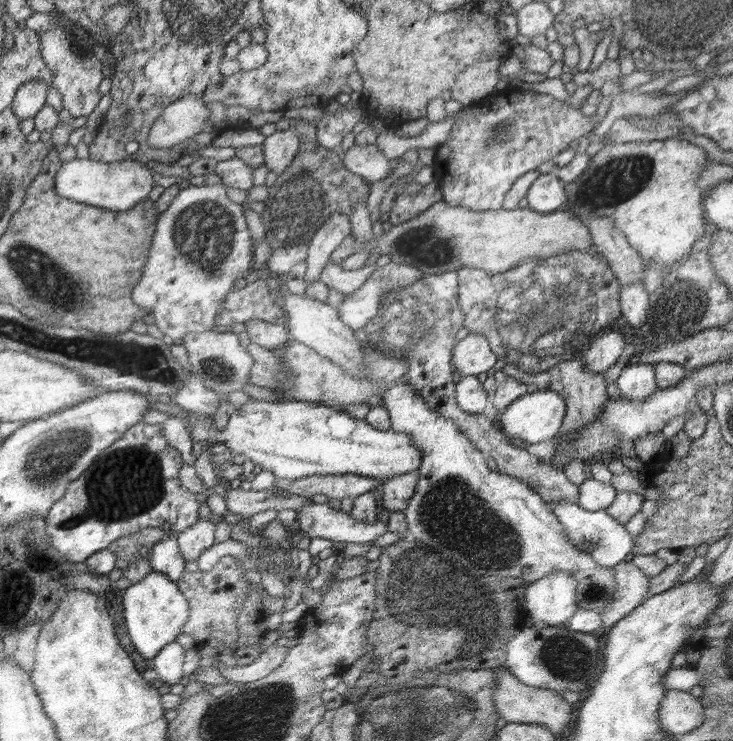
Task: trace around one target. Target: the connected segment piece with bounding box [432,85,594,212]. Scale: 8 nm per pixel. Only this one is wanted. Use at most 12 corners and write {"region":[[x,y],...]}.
{"region":[[509,85],[465,107],[432,168],[448,205],[500,210],[593,129]]}

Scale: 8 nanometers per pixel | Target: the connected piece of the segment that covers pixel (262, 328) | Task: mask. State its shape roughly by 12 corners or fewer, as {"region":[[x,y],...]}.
{"region":[[244,322],[252,342],[275,352],[287,345],[286,325]]}

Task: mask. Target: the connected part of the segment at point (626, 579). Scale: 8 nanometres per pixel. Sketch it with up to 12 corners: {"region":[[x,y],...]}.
{"region":[[632,562],[613,568],[618,591],[600,612],[608,632],[648,597],[649,576]]}

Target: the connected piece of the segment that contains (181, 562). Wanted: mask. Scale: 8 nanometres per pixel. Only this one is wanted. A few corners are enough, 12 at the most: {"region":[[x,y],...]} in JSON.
{"region":[[176,532],[152,547],[148,560],[177,584],[184,572]]}

